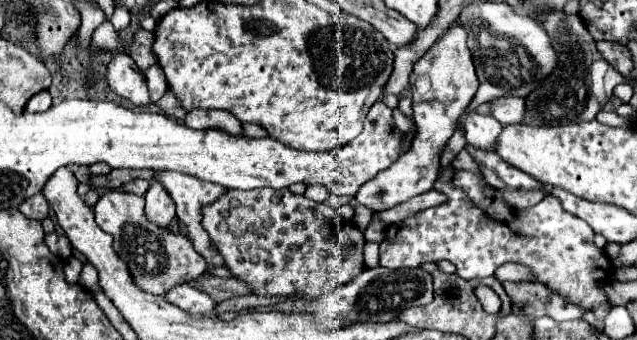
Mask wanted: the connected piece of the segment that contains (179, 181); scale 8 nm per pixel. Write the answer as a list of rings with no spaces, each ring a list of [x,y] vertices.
[[[157,171],[157,181],[171,193],[173,201],[177,203],[177,221],[179,221],[179,231],[193,243],[193,249],[205,259],[207,263],[207,269],[205,269],[205,275],[211,275],[215,267],[223,267],[225,261],[223,261],[223,255],[215,249],[215,245],[211,245],[211,239],[207,235],[207,231],[203,229],[201,225],[201,209],[205,205],[211,205],[215,203],[215,199],[219,199],[227,189],[223,189],[221,185],[211,185],[207,181],[199,181],[197,177],[187,177],[183,173],[167,173],[167,171]]]

